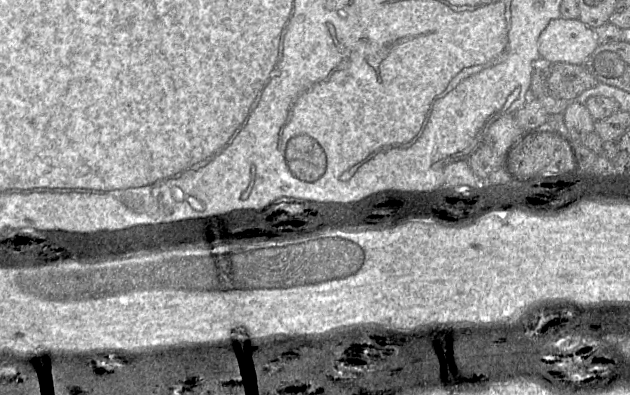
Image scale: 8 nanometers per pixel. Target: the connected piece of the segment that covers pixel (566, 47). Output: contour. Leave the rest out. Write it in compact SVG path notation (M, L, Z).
M579 19L551 20L538 38L539 57L548 62L583 64L598 46L594 30Z

